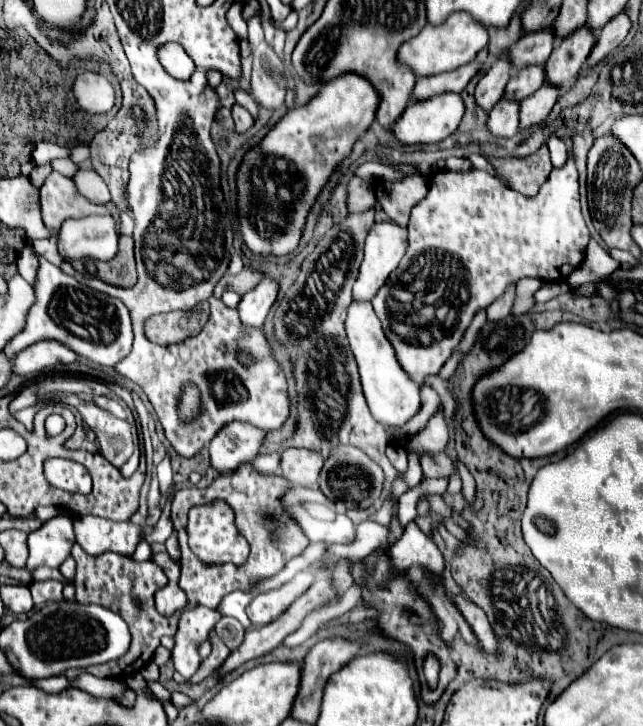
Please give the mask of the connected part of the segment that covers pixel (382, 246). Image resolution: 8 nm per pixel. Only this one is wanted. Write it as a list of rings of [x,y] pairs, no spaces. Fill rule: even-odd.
[[[383,221],[375,223],[365,241],[365,257],[359,269],[357,283],[353,287],[353,299],[371,301],[373,295],[387,281],[389,273],[399,265],[407,251],[407,229]]]

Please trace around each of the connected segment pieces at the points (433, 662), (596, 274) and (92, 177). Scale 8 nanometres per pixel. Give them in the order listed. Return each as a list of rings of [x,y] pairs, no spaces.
[[[429,655],[425,659],[425,677],[427,677],[427,683],[431,689],[435,689],[435,685],[437,685],[437,675],[439,675],[439,661],[433,655]]]
[[[591,239],[587,246],[583,265],[569,275],[567,283],[569,283],[571,287],[579,287],[579,285],[583,285],[583,283],[587,283],[587,281],[607,279],[607,277],[609,277],[613,271],[617,271],[619,267],[621,267],[621,263],[615,261],[615,259],[611,259],[607,251],[604,250],[604,247],[594,239]]]
[[[79,171],[73,179],[79,187],[79,193],[83,193],[89,201],[93,201],[97,205],[105,205],[111,201],[107,185],[95,171]]]

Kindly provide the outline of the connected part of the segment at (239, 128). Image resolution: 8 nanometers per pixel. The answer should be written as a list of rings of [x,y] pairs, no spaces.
[[[235,105],[231,111],[233,111],[235,131],[237,131],[237,133],[245,133],[245,131],[249,131],[249,129],[253,127],[253,117],[251,117],[251,113],[249,113],[245,107]]]

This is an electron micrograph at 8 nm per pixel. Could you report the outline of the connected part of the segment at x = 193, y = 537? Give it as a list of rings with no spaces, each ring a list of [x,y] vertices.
[[[215,499],[209,505],[197,505],[189,511],[189,523],[187,523],[187,535],[189,535],[189,549],[203,559],[203,563],[245,563],[249,555],[247,541],[235,533],[235,523],[231,519],[229,505],[223,499]]]

